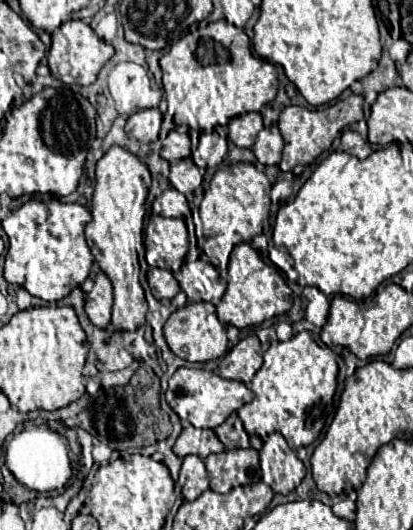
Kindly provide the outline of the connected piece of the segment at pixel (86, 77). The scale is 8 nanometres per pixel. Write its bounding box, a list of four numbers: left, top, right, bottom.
[49,19,113,85]

